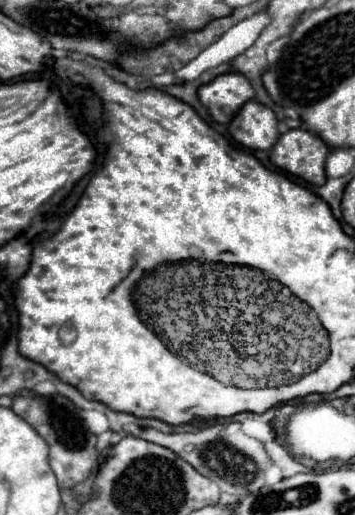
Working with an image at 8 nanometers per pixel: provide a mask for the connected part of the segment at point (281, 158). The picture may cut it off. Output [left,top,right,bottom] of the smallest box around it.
[271,129,327,185]

